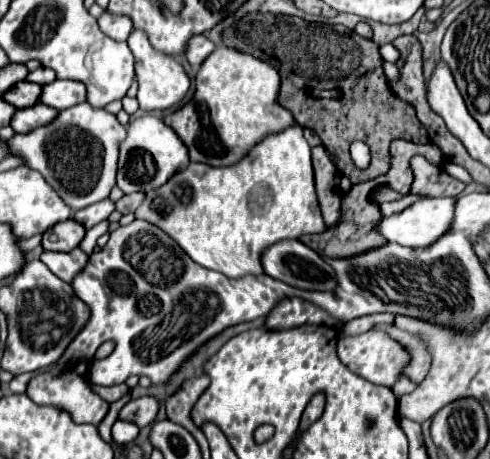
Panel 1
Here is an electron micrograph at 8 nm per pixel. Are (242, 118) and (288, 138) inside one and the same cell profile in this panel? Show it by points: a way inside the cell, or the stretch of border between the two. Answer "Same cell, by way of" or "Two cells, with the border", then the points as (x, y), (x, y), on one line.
Two cells, with the border (190, 162), (206, 163), (213, 167), (234, 165), (251, 150), (251, 147), (254, 147), (269, 133), (276, 133), (296, 124)

